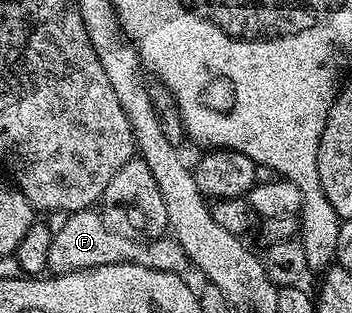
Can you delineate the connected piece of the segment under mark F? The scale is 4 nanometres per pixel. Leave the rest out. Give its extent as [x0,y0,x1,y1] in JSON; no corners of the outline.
[46,208,188,274]

